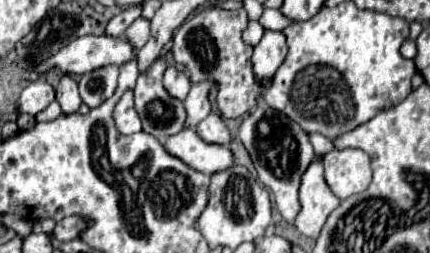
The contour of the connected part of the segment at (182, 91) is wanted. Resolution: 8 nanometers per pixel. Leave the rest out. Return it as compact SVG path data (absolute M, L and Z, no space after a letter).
M168 67L164 73L164 87L170 95L184 101L190 91L190 79L182 71L178 71L176 67Z

